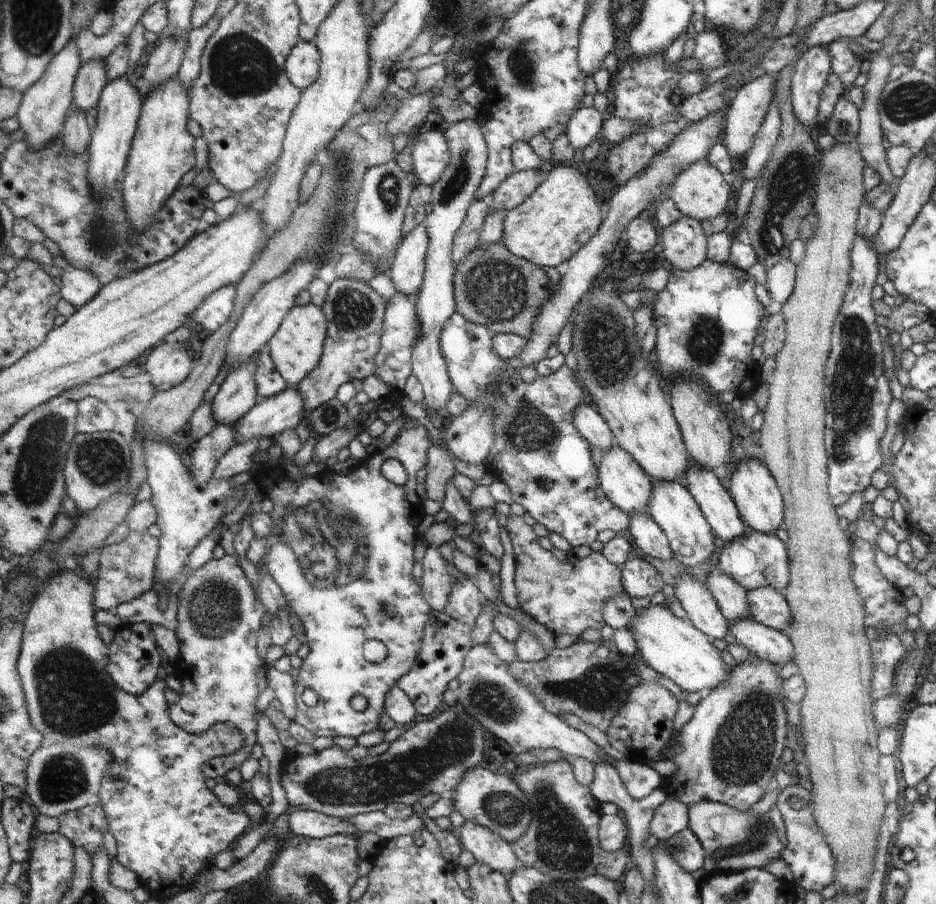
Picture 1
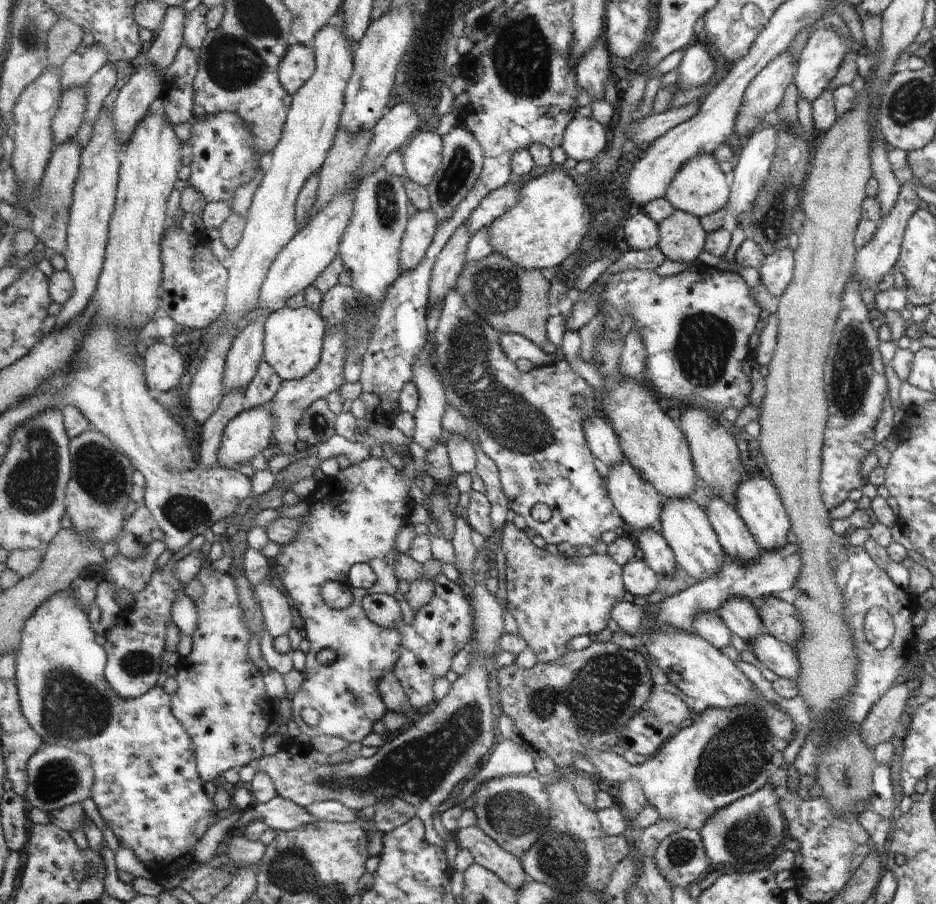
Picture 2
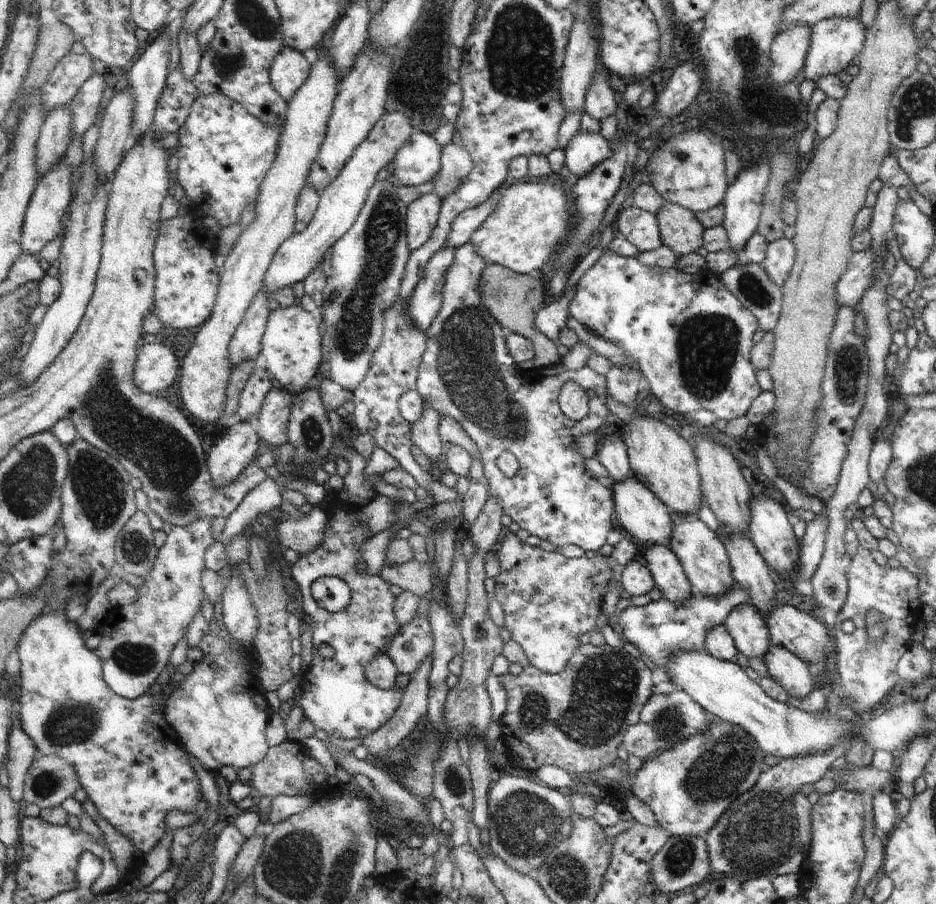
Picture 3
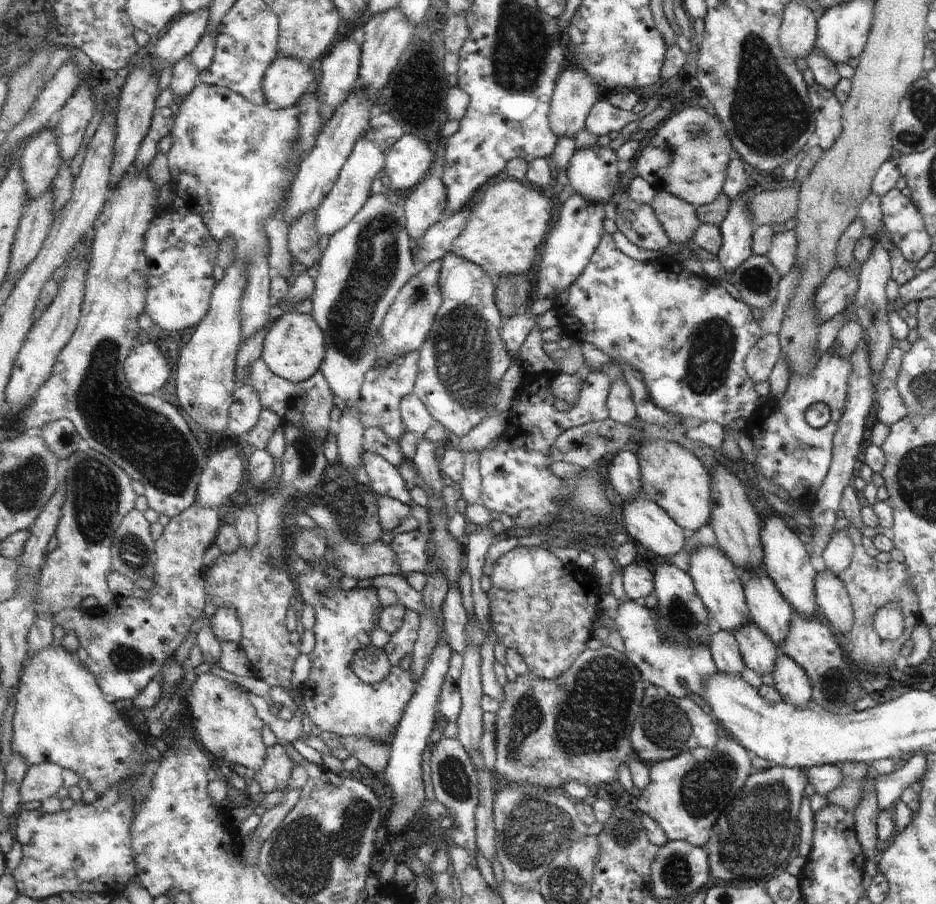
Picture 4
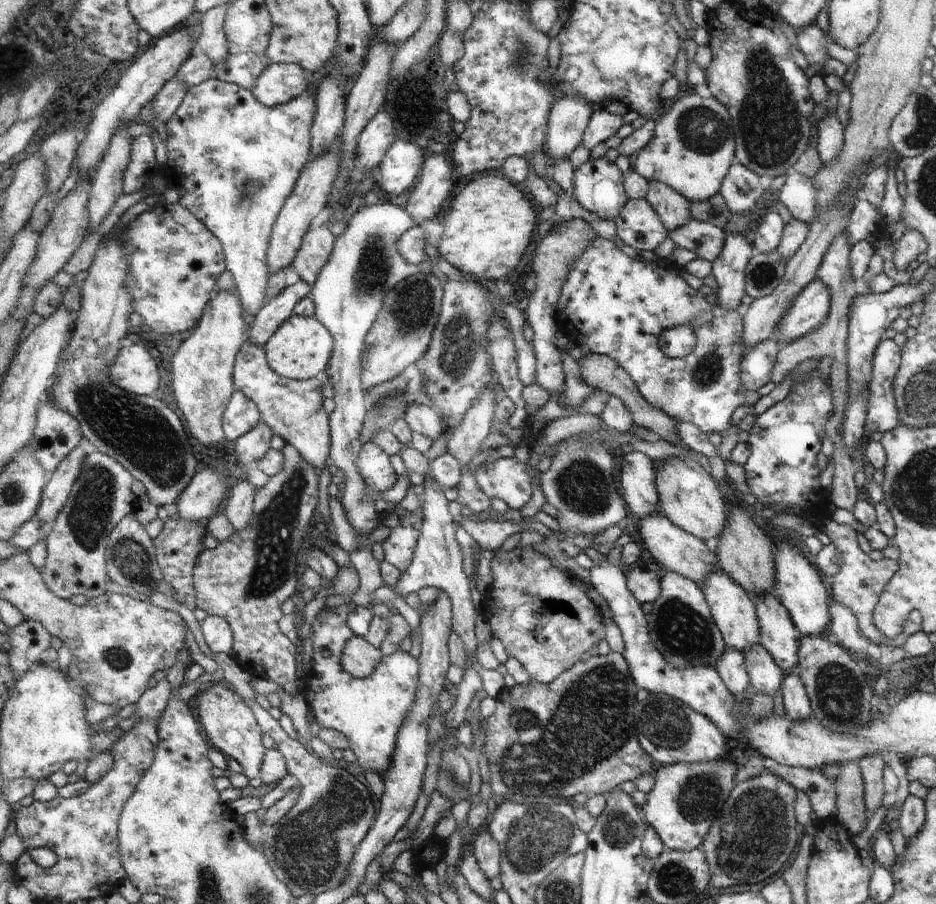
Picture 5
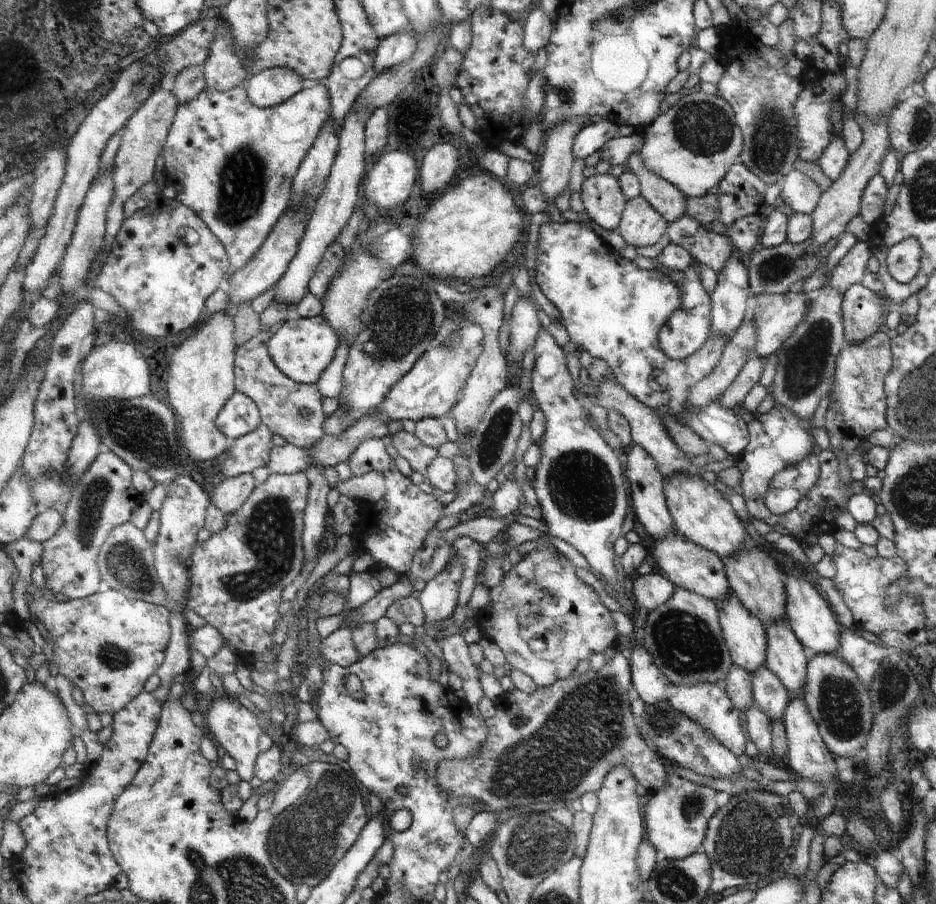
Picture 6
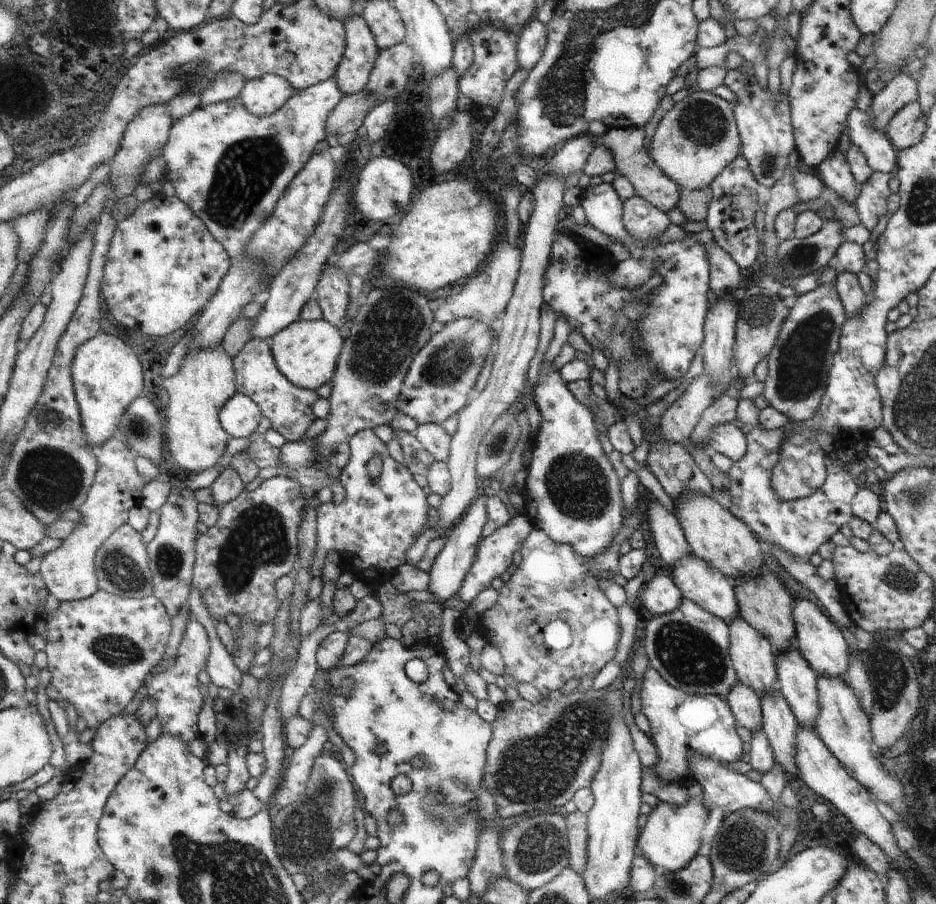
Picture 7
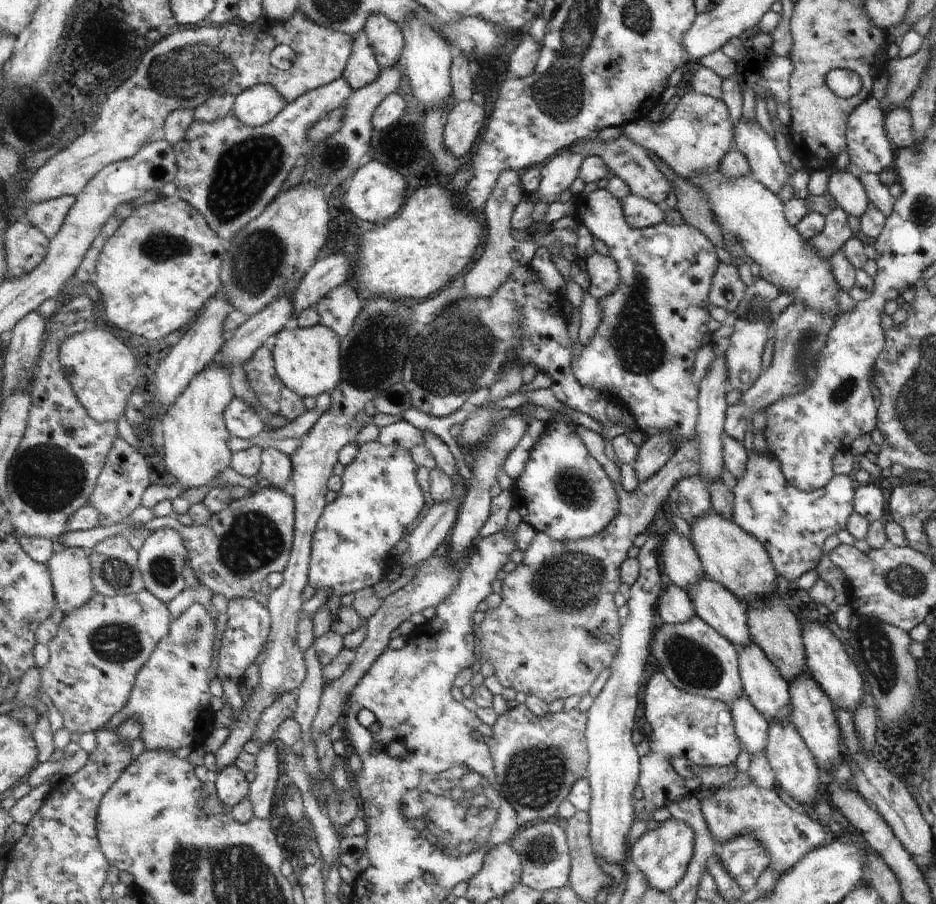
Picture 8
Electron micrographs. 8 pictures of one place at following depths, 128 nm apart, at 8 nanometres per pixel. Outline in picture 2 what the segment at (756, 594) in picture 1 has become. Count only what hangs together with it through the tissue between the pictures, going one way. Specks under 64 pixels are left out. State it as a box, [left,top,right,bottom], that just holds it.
[755,595,802,648]

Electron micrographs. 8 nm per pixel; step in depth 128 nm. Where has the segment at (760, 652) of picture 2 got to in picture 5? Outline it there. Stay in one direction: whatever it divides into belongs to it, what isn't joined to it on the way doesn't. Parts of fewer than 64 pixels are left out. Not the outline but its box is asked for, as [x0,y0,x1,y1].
[780,673,812,720]

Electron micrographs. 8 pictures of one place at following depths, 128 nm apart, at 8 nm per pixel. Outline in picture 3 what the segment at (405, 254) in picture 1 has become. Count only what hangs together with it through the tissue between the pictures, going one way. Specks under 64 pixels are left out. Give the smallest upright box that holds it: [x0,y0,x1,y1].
[408,189,443,252]

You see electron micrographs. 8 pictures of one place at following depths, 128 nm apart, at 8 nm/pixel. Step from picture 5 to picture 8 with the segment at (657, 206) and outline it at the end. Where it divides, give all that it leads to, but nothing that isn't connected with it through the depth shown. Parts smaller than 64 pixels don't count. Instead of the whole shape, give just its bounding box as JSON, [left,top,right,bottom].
[573,135,672,205]

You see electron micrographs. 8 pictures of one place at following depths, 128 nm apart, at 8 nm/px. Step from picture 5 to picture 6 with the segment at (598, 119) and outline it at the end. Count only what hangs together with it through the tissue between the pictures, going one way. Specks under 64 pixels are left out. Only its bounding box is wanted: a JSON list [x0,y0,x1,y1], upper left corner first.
[573,118,619,158]

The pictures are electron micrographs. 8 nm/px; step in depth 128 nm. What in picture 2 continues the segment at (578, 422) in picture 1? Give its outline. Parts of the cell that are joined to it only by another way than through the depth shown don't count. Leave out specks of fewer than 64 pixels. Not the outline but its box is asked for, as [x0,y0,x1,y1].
[583,416,625,468]

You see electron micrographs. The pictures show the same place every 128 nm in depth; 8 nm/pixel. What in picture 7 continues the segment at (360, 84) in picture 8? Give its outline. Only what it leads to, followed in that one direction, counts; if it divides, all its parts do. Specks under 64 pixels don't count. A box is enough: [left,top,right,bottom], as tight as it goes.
[335,15,381,96]

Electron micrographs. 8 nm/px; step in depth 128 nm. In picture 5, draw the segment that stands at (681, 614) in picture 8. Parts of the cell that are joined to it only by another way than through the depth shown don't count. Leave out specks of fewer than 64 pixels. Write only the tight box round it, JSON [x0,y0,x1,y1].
[626,567,662,604]

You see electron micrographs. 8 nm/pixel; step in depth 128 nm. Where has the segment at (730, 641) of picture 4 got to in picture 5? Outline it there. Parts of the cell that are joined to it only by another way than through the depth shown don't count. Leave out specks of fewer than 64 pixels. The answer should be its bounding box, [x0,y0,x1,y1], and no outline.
[714,645,750,698]

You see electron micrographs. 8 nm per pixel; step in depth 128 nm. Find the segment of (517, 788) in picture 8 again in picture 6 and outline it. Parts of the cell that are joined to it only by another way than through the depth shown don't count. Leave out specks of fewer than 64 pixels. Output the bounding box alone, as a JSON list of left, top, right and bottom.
[438,653,669,811]

